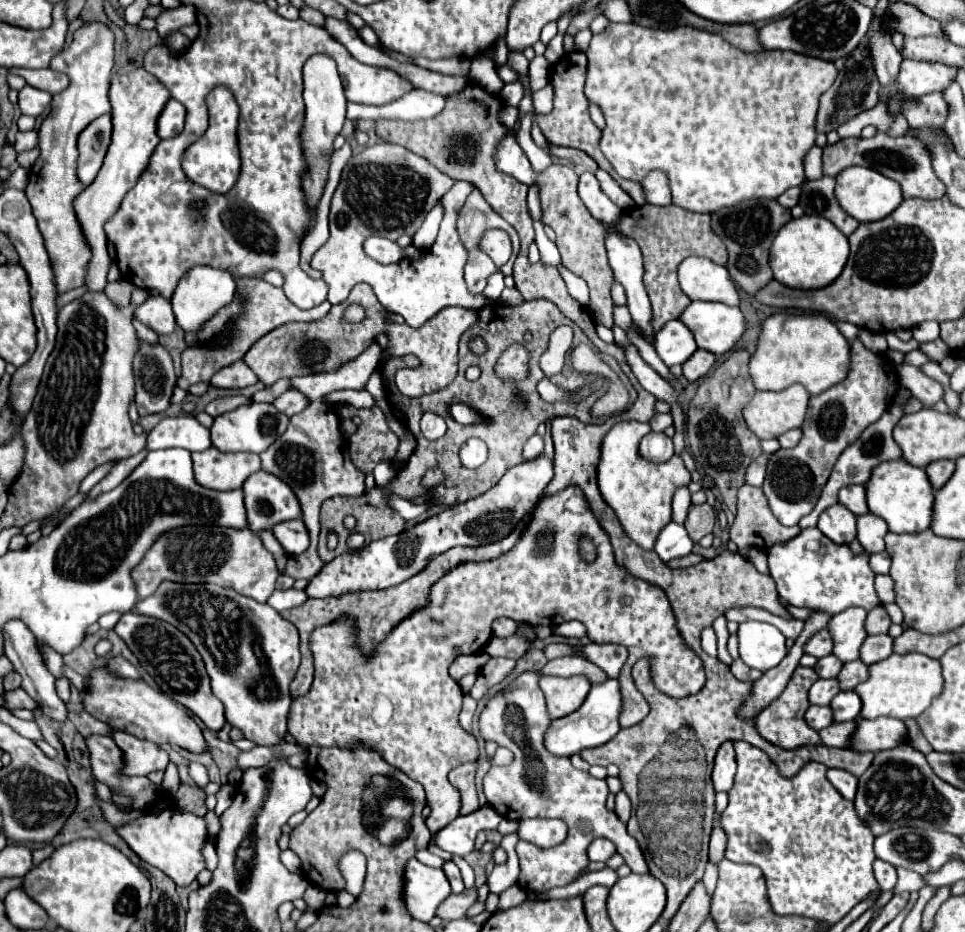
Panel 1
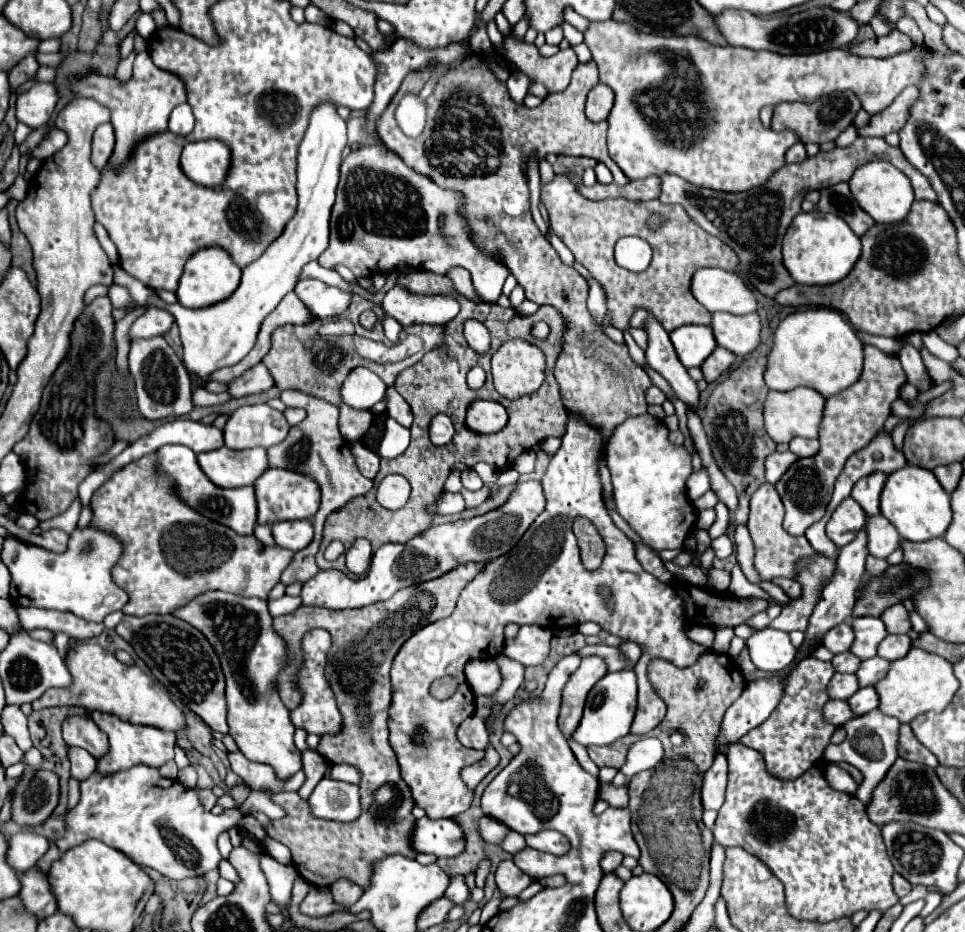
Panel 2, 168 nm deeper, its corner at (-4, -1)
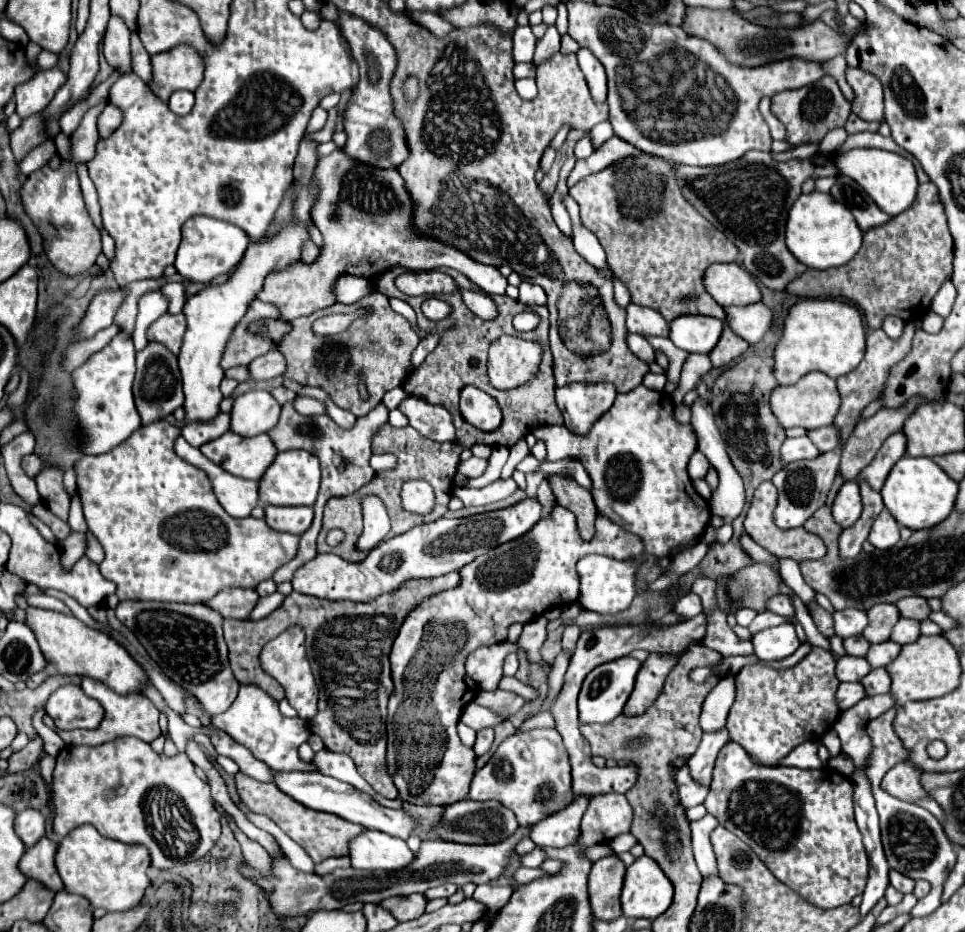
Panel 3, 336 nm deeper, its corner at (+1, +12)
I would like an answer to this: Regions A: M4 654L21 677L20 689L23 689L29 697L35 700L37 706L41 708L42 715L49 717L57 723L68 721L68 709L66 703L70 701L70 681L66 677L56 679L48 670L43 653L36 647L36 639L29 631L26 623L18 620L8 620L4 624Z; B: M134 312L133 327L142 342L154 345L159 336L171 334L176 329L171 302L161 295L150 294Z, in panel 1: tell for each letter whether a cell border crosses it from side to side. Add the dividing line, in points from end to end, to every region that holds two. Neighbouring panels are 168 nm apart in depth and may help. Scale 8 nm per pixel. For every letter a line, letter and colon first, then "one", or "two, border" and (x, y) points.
A: two, border (56, 679), (56, 694), (65, 704)
B: two, border (134, 318), (143, 322), (159, 335)

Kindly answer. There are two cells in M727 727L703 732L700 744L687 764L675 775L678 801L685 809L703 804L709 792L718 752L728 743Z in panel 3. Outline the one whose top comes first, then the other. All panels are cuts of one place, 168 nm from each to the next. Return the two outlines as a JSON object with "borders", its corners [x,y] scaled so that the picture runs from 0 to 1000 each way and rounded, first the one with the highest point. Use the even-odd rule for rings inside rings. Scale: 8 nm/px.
{"borders":[[[[751,779],[744,783],[728,785],[722,806],[715,814],[712,814],[715,830],[720,838],[733,843],[737,841],[744,807],[754,797],[754,794],[756,794],[756,789]]],[[[709,820],[699,832],[703,859],[710,868],[728,863],[735,850],[735,843],[720,838],[715,830],[715,822]]]]}

